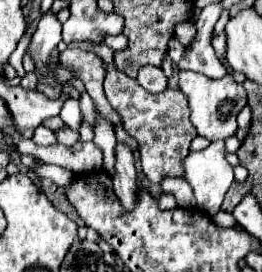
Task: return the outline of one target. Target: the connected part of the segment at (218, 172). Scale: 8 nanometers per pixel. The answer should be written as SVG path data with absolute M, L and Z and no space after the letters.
M224 141L210 143L204 151L190 151L184 159L184 177L194 189L198 209L204 215L216 215L222 199L234 183L232 165L226 161Z

